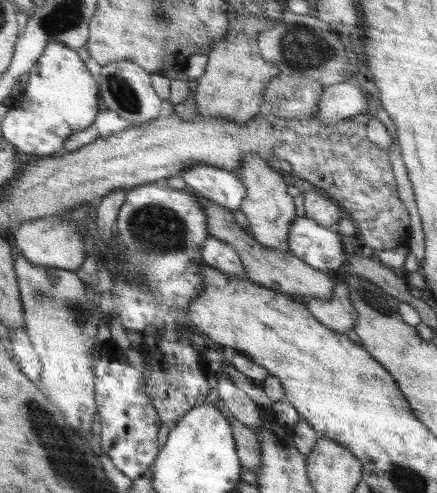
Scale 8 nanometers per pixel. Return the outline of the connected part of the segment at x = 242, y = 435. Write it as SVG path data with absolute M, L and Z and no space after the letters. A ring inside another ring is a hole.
M222 403L217 404L217 408L227 416L229 424L231 424L237 456L239 456L241 465L253 472L261 469L261 444L259 444L258 435L243 422L230 415L230 412Z

